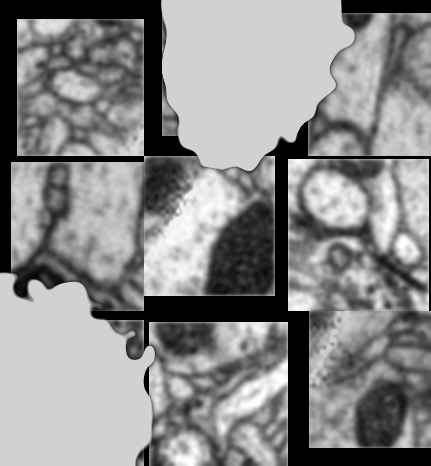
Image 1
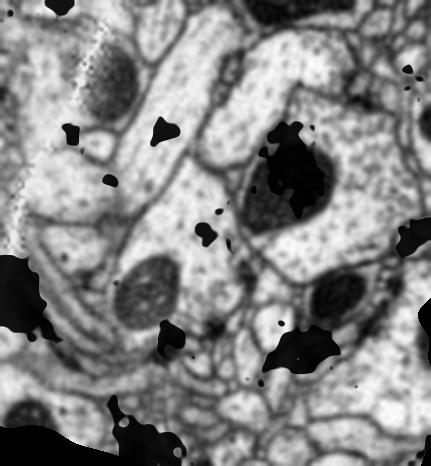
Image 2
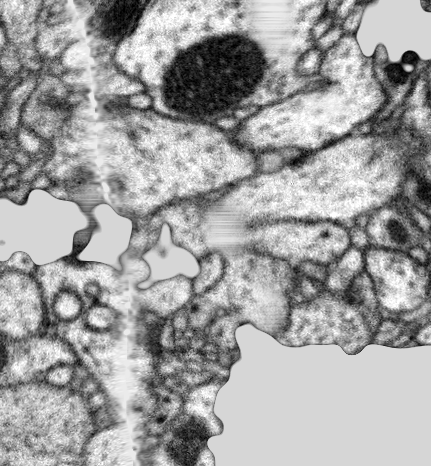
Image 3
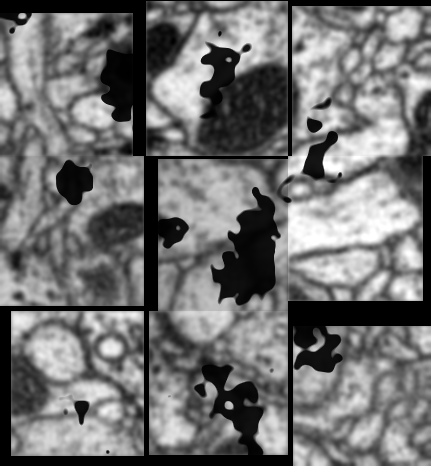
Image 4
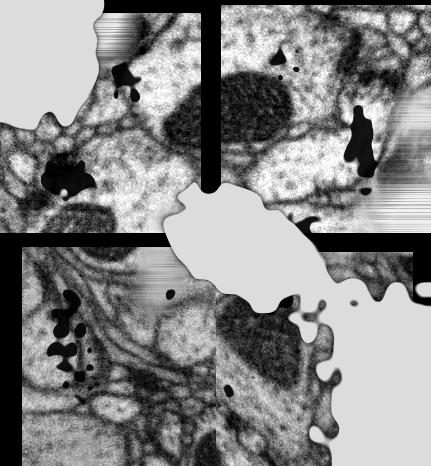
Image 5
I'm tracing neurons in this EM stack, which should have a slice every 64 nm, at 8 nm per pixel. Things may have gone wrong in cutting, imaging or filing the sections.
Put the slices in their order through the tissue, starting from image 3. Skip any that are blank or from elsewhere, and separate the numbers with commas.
3, 4, 1, 2, 5

